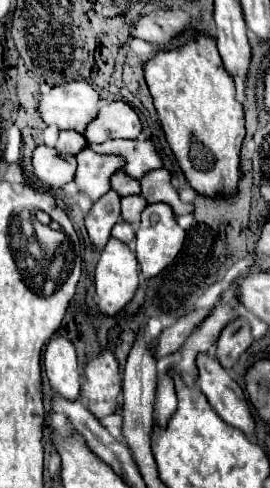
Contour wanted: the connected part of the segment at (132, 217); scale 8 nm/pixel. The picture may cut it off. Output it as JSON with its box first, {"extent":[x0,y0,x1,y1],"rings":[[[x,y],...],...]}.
{"extent":[122,195,146,227],"rings":[[[140,195],[124,197],[122,199],[122,221],[130,223],[132,227],[138,227],[144,207],[146,207],[146,203],[144,203],[144,199]]]}

